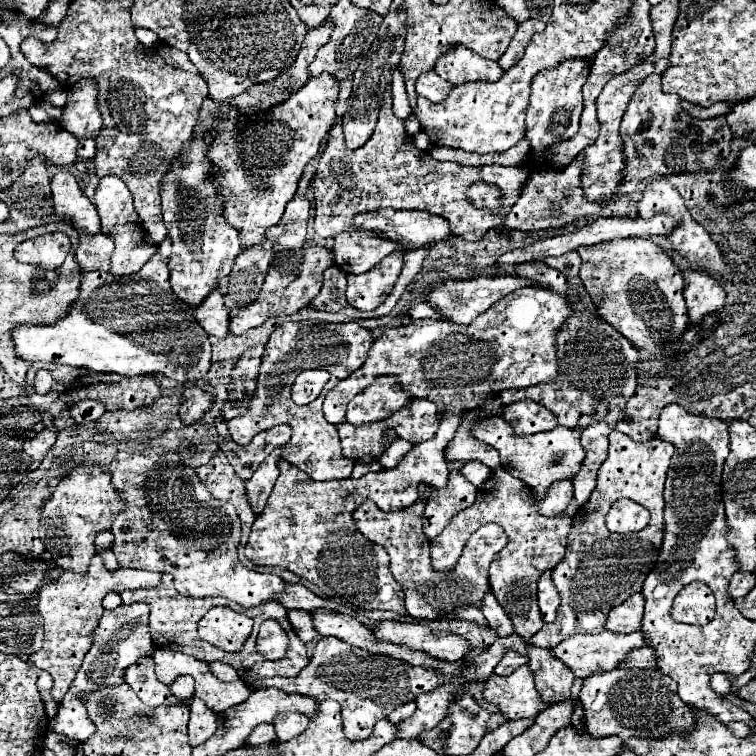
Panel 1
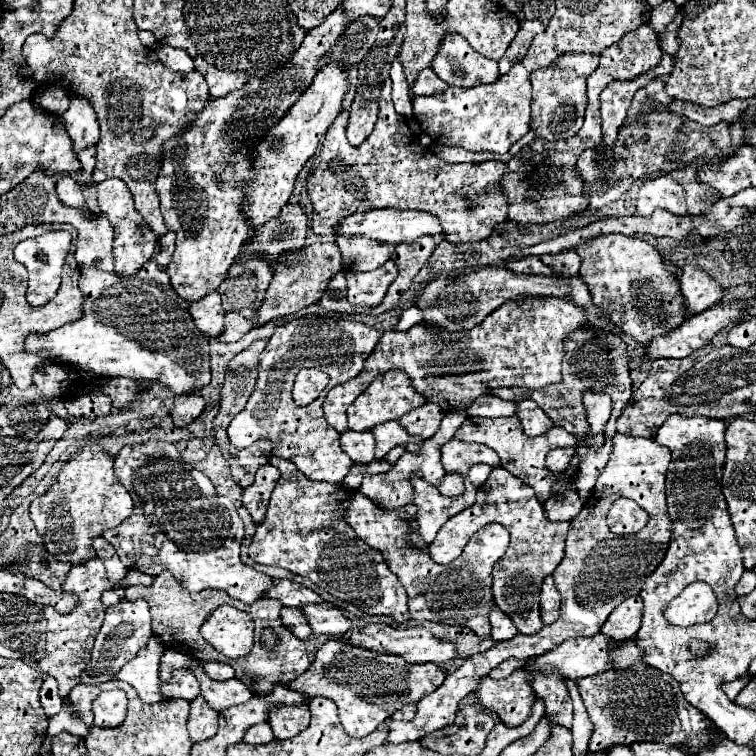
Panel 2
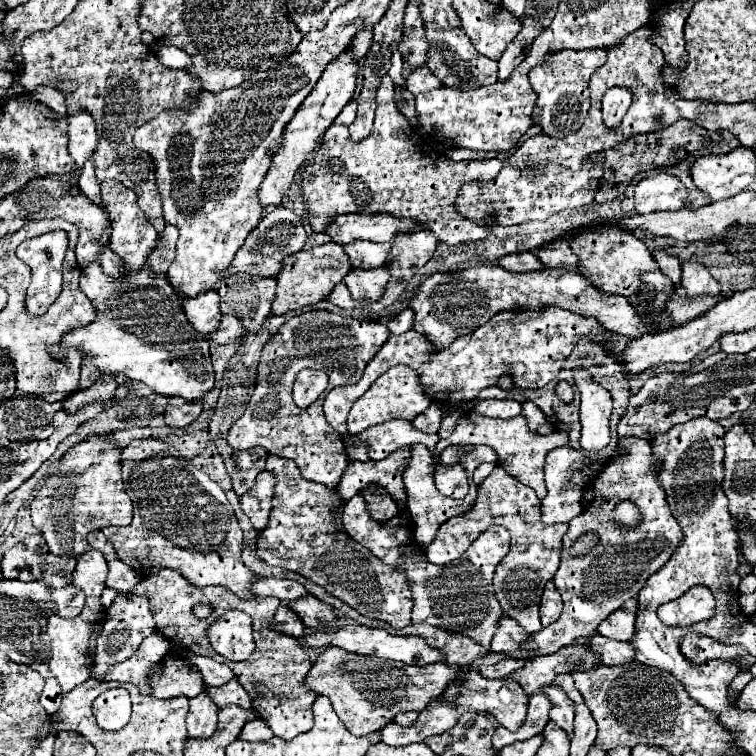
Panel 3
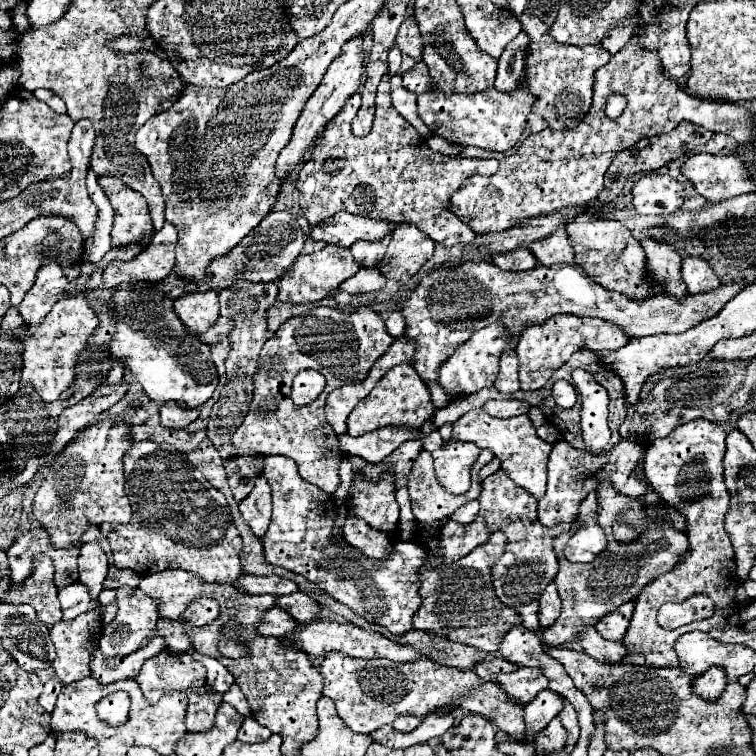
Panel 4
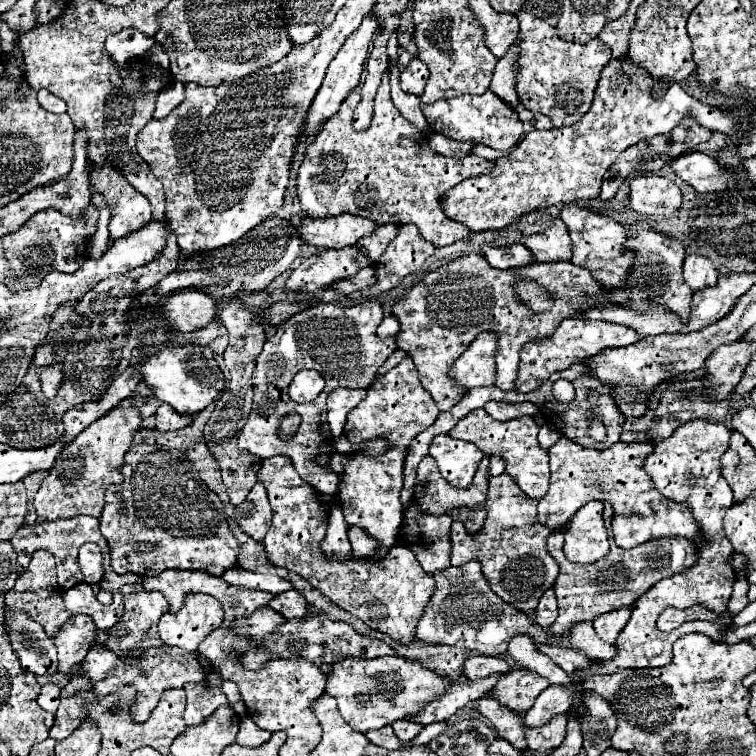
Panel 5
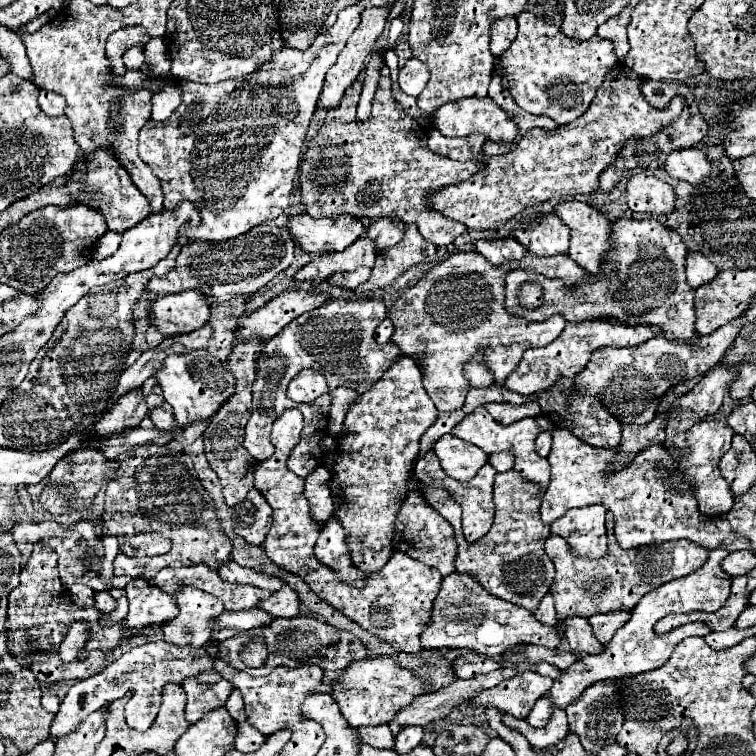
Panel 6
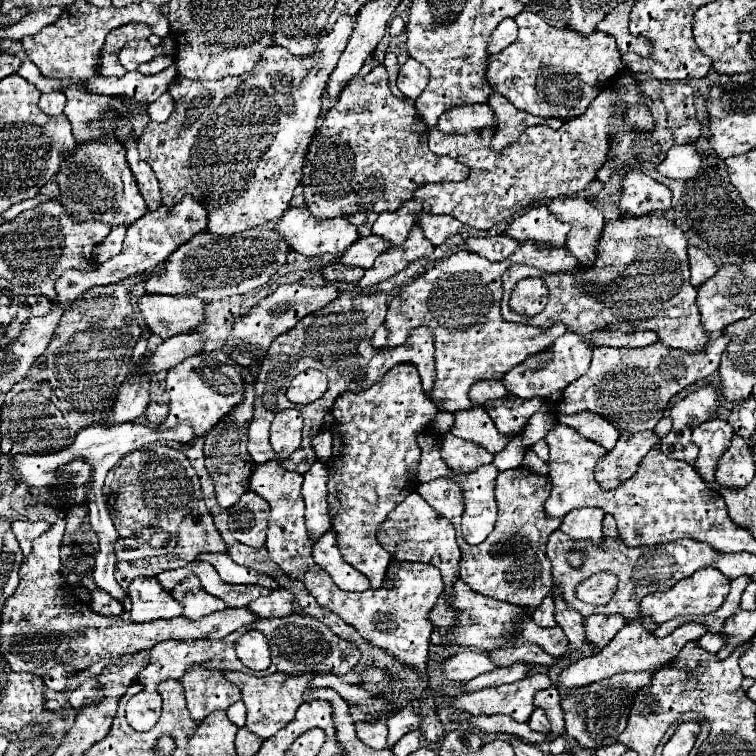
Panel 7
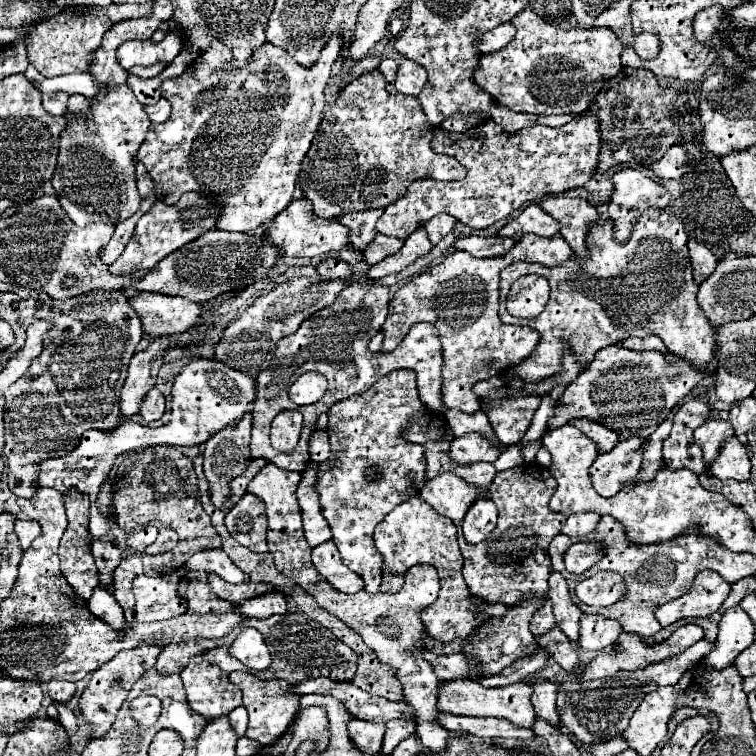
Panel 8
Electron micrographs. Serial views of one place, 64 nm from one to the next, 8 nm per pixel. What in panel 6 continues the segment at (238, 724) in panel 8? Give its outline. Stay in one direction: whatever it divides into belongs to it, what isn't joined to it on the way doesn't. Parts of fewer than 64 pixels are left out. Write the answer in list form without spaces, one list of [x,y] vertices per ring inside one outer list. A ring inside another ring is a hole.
[[[238,688],[230,694],[230,698],[228,698],[228,702],[226,702],[226,710],[230,712],[230,716],[232,716],[236,722],[244,722],[244,720],[246,720],[244,702],[242,702],[242,694],[240,694]]]

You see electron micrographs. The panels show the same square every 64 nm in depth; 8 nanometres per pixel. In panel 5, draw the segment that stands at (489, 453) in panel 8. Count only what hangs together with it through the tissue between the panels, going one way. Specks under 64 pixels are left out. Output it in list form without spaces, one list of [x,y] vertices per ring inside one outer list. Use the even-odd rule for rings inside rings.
[[[440,434],[434,438],[430,446],[430,456],[434,456],[440,468],[440,474],[452,486],[458,486],[458,488],[470,486],[478,470],[478,464],[484,458],[478,446],[464,440],[456,440],[448,434]]]

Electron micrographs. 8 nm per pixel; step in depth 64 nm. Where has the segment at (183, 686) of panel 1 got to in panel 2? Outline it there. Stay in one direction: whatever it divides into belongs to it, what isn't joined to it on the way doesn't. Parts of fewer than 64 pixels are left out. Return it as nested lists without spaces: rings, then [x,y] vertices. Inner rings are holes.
[[[182,668],[172,674],[170,682],[160,682],[160,694],[164,698],[186,698],[190,702],[200,694],[200,684],[190,670]]]

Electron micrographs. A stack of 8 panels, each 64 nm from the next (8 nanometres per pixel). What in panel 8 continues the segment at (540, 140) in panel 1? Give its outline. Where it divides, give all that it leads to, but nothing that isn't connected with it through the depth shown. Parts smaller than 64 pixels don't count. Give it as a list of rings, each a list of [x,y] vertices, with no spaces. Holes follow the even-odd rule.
[[[528,8],[512,18],[512,26],[516,28],[512,42],[502,50],[480,54],[474,82],[486,90],[494,102],[514,112],[538,116],[582,114],[604,88],[604,82],[622,70],[622,44],[612,30],[594,26],[590,30],[582,26],[562,30]]]

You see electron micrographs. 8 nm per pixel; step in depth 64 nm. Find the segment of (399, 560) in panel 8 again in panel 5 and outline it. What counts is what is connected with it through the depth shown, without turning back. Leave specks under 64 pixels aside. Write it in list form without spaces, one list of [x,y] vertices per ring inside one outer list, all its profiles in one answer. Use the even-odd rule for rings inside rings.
[[[412,500],[404,510],[404,520],[396,536],[396,544],[410,548],[424,570],[446,570],[450,566],[452,554],[450,524],[452,518],[448,518],[448,514],[424,514],[420,504]]]

